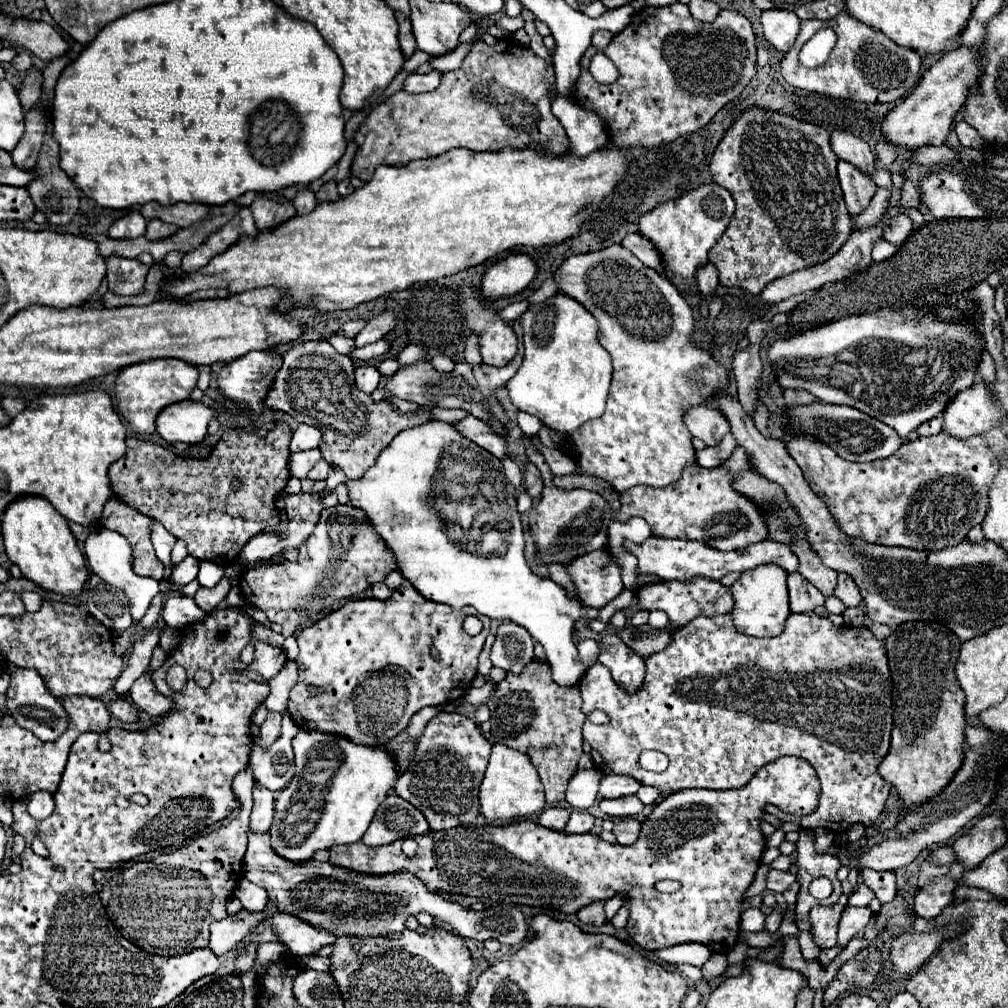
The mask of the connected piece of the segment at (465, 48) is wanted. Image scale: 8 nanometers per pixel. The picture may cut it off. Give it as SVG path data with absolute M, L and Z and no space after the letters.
M472 41L470 43L464 43L464 45L458 45L458 49L454 49L450 55L432 57L432 61L430 61L432 69L438 69L442 73L452 71L452 69L458 69L460 63L462 63L462 59L464 59L464 55L470 51L470 45L472 45Z

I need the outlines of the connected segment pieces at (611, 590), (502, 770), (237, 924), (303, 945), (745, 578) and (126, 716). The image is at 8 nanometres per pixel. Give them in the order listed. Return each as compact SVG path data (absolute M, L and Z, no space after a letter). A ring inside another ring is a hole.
M604 547L574 559L570 565L566 565L566 569L578 587L582 605L586 607L602 609L624 589L620 567Z
M494 743L486 775L480 785L480 813L488 821L510 821L516 817L528 817L546 807L542 781L536 773L536 767L530 765L530 759L524 753L508 749L506 745Z
M238 911L232 917L216 921L210 925L210 951L214 955L224 955L238 947L256 925L266 919L266 913L252 913L252 911Z
M276 913L272 917L274 933L282 939L282 943L298 957L316 955L322 947L334 945L336 935L328 933L328 929L316 929L298 917L288 913Z
M760 565L758 569L740 575L740 579L730 587L734 597L732 621L738 633L752 637L776 637L784 631L784 621L790 615L786 577L788 573L778 565Z
M114 699L110 701L110 713L118 719L118 721L124 721L124 723L134 723L140 719L138 711L134 707L130 707L130 703L126 699Z

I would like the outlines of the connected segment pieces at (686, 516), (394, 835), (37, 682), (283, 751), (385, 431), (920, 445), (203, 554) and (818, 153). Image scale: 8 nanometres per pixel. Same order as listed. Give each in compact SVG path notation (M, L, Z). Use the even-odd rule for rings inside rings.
M736 447L730 461L722 467L706 469L696 463L688 465L680 479L664 489L652 489L648 485L628 489L622 493L620 511L614 511L612 517L622 523L630 517L642 517L656 537L686 537L690 541L704 541L708 547L718 551L744 549L752 543L764 541L768 531L758 505L732 489L732 477L740 469L748 469L748 457L744 449Z
M388 795L384 799L384 805L380 805L380 809L376 811L372 825L364 833L362 843L380 847L398 839L424 835L428 831L430 827L424 815L414 805L408 805L408 801L400 799L398 795Z
M14 669L10 673L10 685L6 689L6 707L16 723L32 731L42 741L54 741L68 729L68 717L58 699L46 689L42 677L34 669Z
M288 712L283 715L281 732L280 739L270 749L254 745L250 753L250 767L254 771L254 779L270 791L282 791L294 777L291 742L298 733L298 727L294 725Z
M298 341L284 355L284 365L278 371L272 389L266 397L266 407L282 411L296 421L318 425L322 431L320 453L330 463L340 467L350 479L358 479L374 461L378 453L404 429L426 423L432 417L428 407L418 411L398 411L392 407L392 393L384 401L372 403L372 397L358 391L354 385L354 363L340 355L328 341Z
M946 433L932 437L920 436L912 443L902 445L892 457L872 463L844 461L828 445L802 435L796 435L788 441L788 453L802 469L810 489L826 503L834 521L848 537L906 549L944 549L964 541L968 531L974 525L980 525L986 517L988 489L1000 467L998 457L992 457L986 437L978 435L968 439L948 437Z
M278 423L266 439L226 429L206 459L182 459L158 443L130 437L126 455L110 467L112 491L126 505L160 521L174 537L184 539L188 553L198 561L206 559L228 567L248 539L280 523L274 503L290 477L290 435L292 431L284 423ZM234 479L242 479L240 491L230 489Z
M748 107L740 113L710 161L712 179L730 191L736 203L728 229L710 249L710 263L718 269L724 287L742 287L758 295L774 279L828 261L848 241L854 223L842 199L836 163L838 157L830 149L830 133L824 127L762 107Z

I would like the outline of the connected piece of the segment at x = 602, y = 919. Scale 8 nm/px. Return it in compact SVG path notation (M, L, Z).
M594 901L590 905L586 905L584 909L578 911L578 919L586 925L594 925L594 927L602 927L606 923L606 915L604 915L604 903L602 901Z

